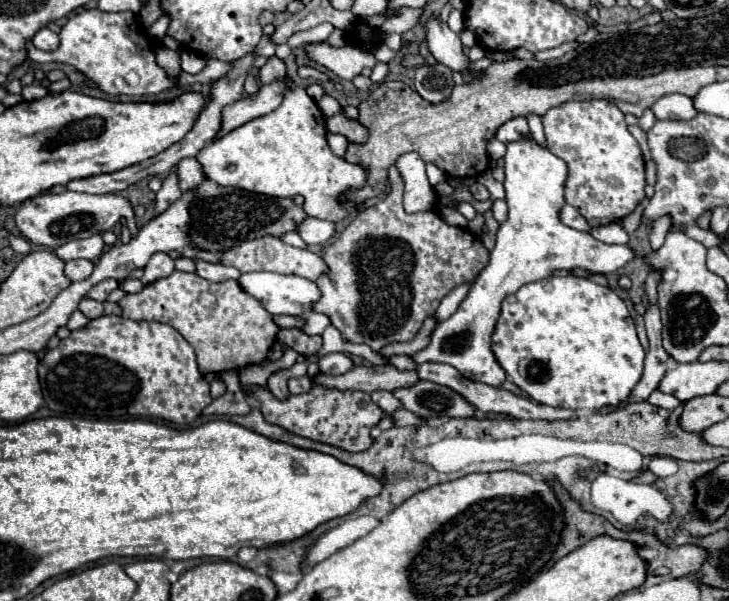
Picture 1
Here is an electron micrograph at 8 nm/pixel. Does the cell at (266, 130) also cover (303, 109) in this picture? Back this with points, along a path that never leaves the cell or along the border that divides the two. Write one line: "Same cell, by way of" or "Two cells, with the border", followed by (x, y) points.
Same cell, by way of (288, 136)

